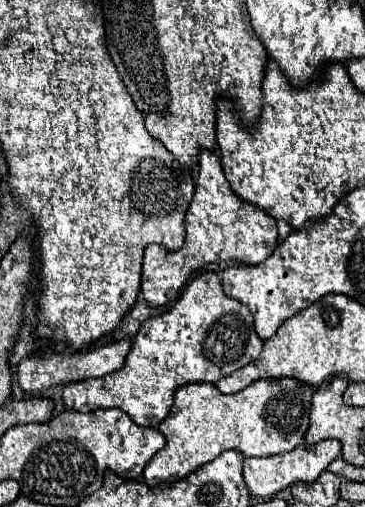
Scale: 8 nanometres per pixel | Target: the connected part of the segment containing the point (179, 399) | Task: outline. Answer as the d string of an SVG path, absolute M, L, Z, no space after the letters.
M257 380L239 394L221 394L213 384L189 384L175 392L171 414L159 424L167 444L147 464L143 480L149 486L177 482L199 466L213 462L225 450L239 450L243 456L285 454L303 444L309 426L313 390L297 380Z

